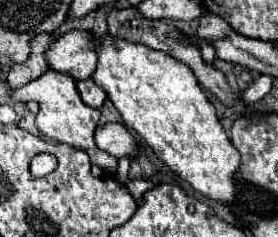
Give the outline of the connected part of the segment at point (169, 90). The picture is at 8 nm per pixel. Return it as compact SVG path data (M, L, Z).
M107 35L105 41L97 39L97 49L99 63L93 81L105 89L119 109L125 127L153 147L155 155L179 173L181 179L191 183L195 191L225 205L233 203L239 153L229 141L215 107L199 87L193 71L171 55L111 35Z

